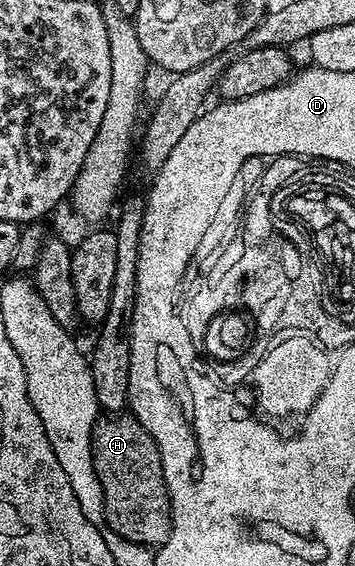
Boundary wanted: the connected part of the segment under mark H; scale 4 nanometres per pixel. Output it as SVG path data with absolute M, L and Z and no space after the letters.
M123 412L117 416L102 416L97 419L94 425L94 431L91 432L91 450L92 460L95 464L96 476L99 478L100 486L103 489L103 508L106 513L105 525L109 527L111 531L118 534L128 535L129 541L136 544L138 541L142 541L144 545L151 546L151 548L157 548L162 545L166 540L167 533L171 527L170 525L170 493L166 491L166 481L162 475L162 461L160 460L160 452L158 451L158 445L152 440L152 436L146 431L138 419L131 416L129 413Z

